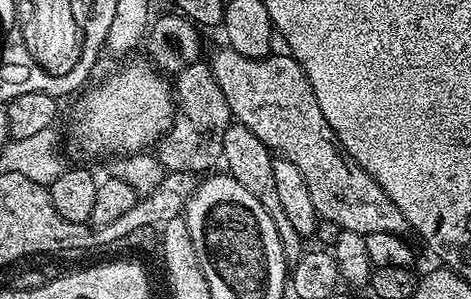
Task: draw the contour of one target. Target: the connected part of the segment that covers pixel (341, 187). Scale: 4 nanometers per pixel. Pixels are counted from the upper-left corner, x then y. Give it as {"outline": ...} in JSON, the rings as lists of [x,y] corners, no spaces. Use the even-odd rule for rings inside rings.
{"outline":[[[221,47],[210,57],[210,64],[218,87],[222,87],[222,95],[226,95],[226,103],[233,118],[249,128],[273,154],[290,159],[290,163],[302,171],[302,179],[306,179],[306,187],[310,187],[310,199],[314,199],[317,218],[324,220],[325,217],[330,224],[336,225],[337,230],[345,229],[363,235],[374,231],[390,231],[401,235],[409,232],[402,211],[394,207],[394,199],[390,199],[390,195],[386,195],[376,180],[342,147],[338,135],[330,123],[326,123],[322,107],[318,107],[318,99],[314,99],[314,87],[310,87],[310,79],[306,79],[302,67],[291,55],[250,59],[246,55],[238,55],[238,51]]]}

